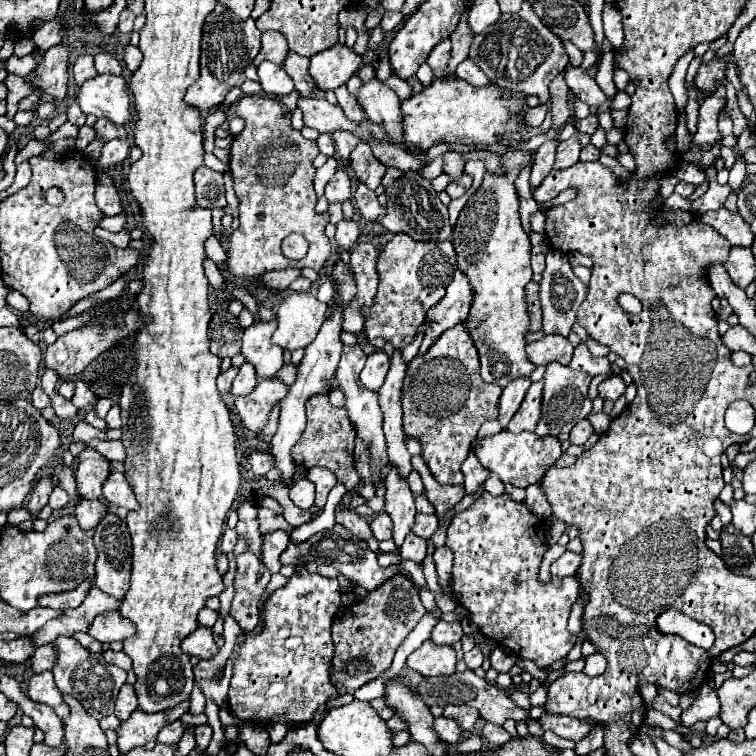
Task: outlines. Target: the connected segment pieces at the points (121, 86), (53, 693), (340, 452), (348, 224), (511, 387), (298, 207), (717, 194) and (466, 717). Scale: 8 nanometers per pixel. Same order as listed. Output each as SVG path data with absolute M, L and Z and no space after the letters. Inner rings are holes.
M99 75L87 79L77 91L77 103L83 113L95 117L107 117L117 125L129 121L129 93L123 77Z
M45 671L45 673L37 673L29 679L29 697L37 703L49 705L55 709L55 713L65 719L69 715L69 707L63 703L61 691L57 689L57 685L53 683L53 673Z
M327 393L313 395L307 401L307 429L303 431L301 439L293 447L293 461L305 469L311 467L327 467L331 469L339 481L345 483L347 491L353 491L359 485L359 475L353 465L353 445L355 445L355 431L349 421L349 413L345 409L337 409L329 403Z
M341 219L337 223L337 233L335 233L337 245L341 245L345 249L351 249L355 245L357 237L359 237L359 227L353 219Z
M515 379L513 383L509 383L505 389L503 389L503 395L501 395L501 401L499 401L499 423L503 427L507 427L507 423L511 421L511 417L517 413L527 389L531 385L531 379Z
M245 95L237 103L235 113L245 121L245 129L235 135L231 145L229 167L239 200L239 229L231 231L229 241L225 243L229 271L247 279L257 279L271 269L287 267L311 267L319 271L331 255L331 241L325 237L329 215L315 213L315 167L311 163L319 155L317 143L295 131L291 127L291 115L283 103L267 95ZM241 105L251 107L241 111ZM293 231L303 233L303 237L309 241L309 253L301 261L291 261L281 253L283 237L291 235Z
M708 167L704 172L711 179L709 189L700 199L692 202L690 212L693 214L704 214L707 211L720 209L732 191L728 185L717 183L716 175L718 171L715 167Z
M445 707L443 715L445 715L447 719L457 721L459 727L461 727L463 731L473 729L475 721L479 719L479 715L477 715L477 711L475 711L473 707Z

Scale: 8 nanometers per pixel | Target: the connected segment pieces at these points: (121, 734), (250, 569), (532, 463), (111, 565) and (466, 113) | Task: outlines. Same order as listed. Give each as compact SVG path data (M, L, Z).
M189 701L179 703L173 711L165 711L165 713L145 715L141 709L133 711L133 715L127 721L123 721L117 729L119 753L125 755L133 747L143 747L145 743L153 741L157 737L157 733L161 731L161 727L177 721L187 711L189 711Z
M245 551L237 555L235 599L231 605L231 617L239 623L243 633L251 631L259 621L257 601L263 595L269 579L271 573L255 553Z
M501 431L497 435L485 437L481 441L473 443L473 453L477 455L477 459L481 461L481 465L491 471L497 473L503 483L511 483L513 487L529 487L529 485L537 485L545 471L555 465L555 461L561 457L561 443L557 441L557 437L549 439L549 437L537 437L535 433L509 433L509 431Z
M113 511L95 529L95 547L99 551L95 585L121 601L131 585L131 543L127 523Z
M445 79L445 81L433 81L431 87L423 89L421 93L415 93L411 99L401 103L401 113L403 113L403 145L409 149L421 149L427 151L435 143L465 143L465 145L475 145L475 143L501 143L499 135L511 133L511 131L523 131L527 129L521 123L521 113L527 109L523 95L513 93L511 99L503 99L501 93L505 93L499 87L473 87L467 81L461 79Z

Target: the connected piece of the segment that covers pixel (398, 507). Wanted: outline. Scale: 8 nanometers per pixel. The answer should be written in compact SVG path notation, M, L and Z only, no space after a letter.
M391 469L387 481L387 505L385 511L393 519L393 541L399 549L405 535L411 531L415 521L415 501L409 491L409 485L405 479L397 479L397 473Z

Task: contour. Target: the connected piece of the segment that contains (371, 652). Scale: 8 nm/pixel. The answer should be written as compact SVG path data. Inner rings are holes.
M403 575L389 579L383 587L369 593L367 599L345 607L333 623L335 655L331 659L331 683L337 693L353 695L361 685L387 671L397 647L415 629L423 615L425 609L419 599L419 589Z

